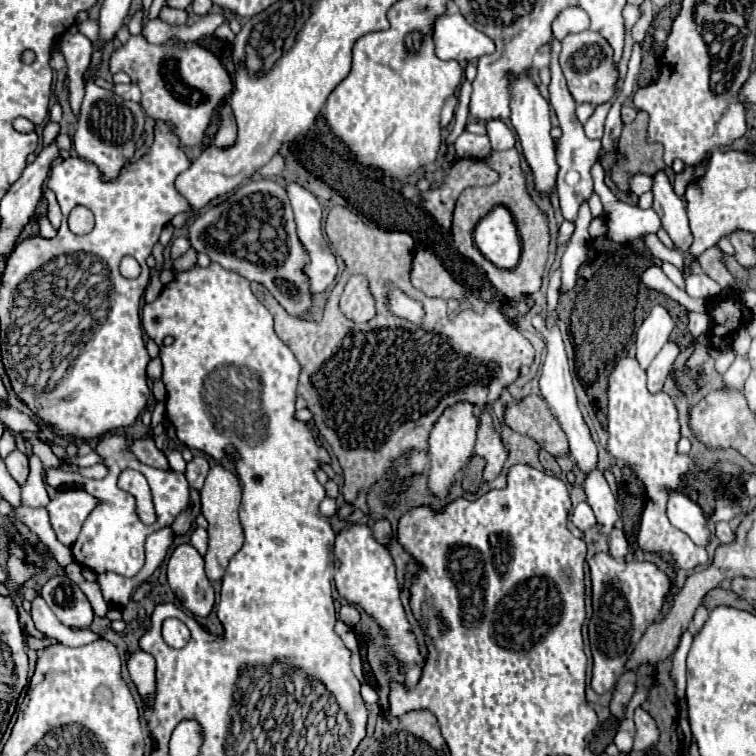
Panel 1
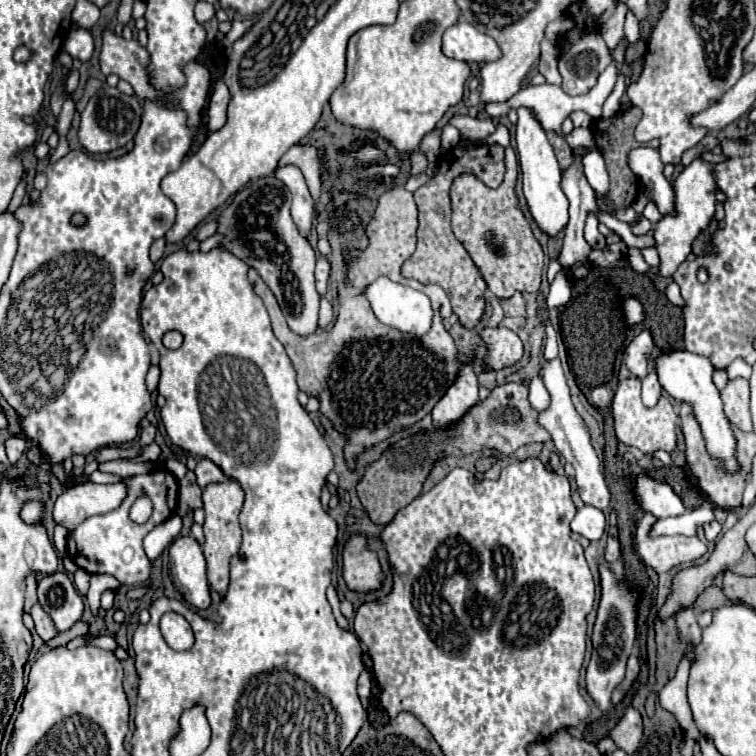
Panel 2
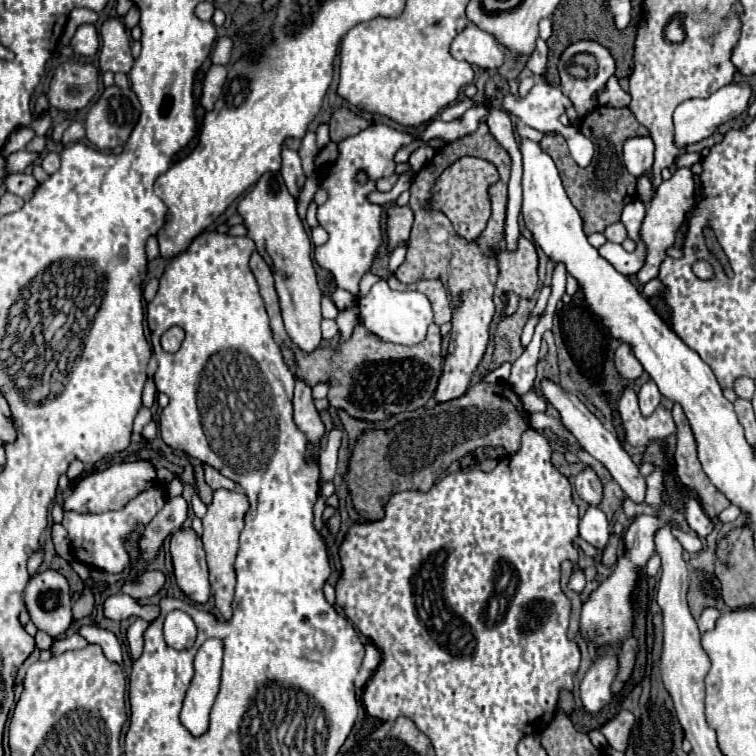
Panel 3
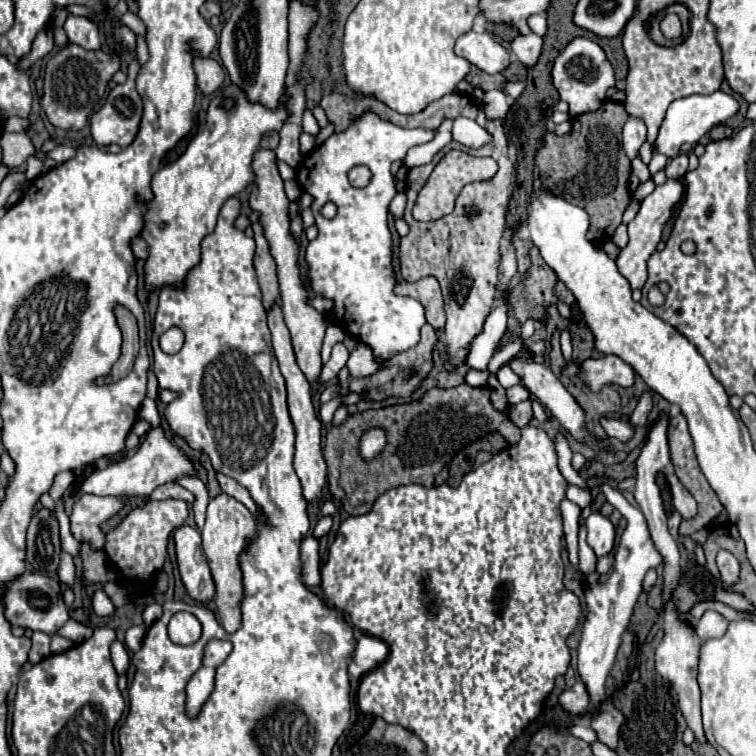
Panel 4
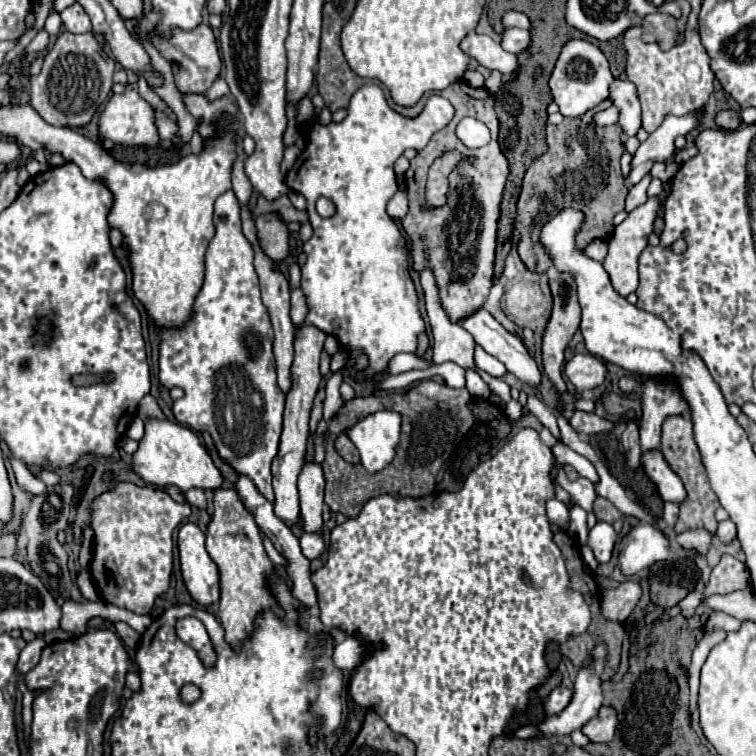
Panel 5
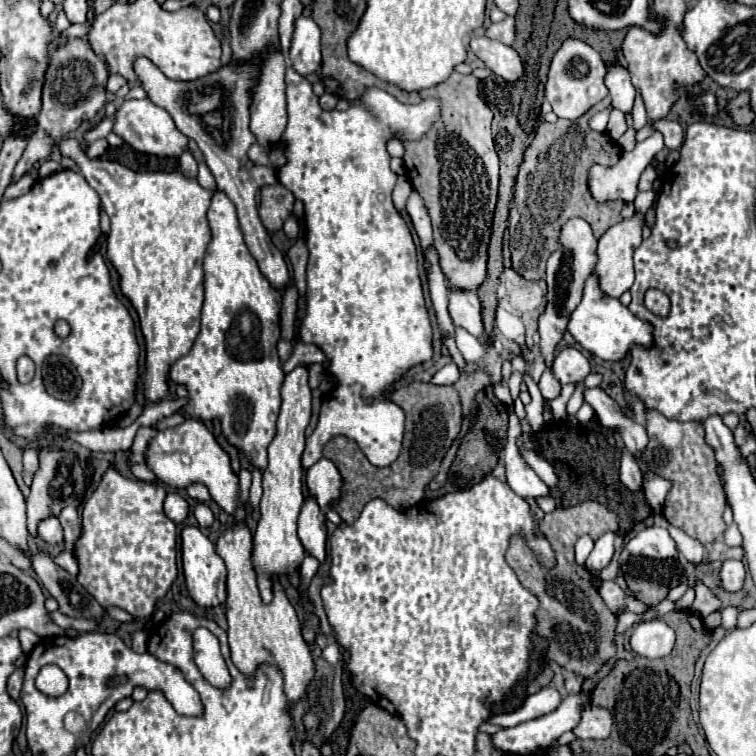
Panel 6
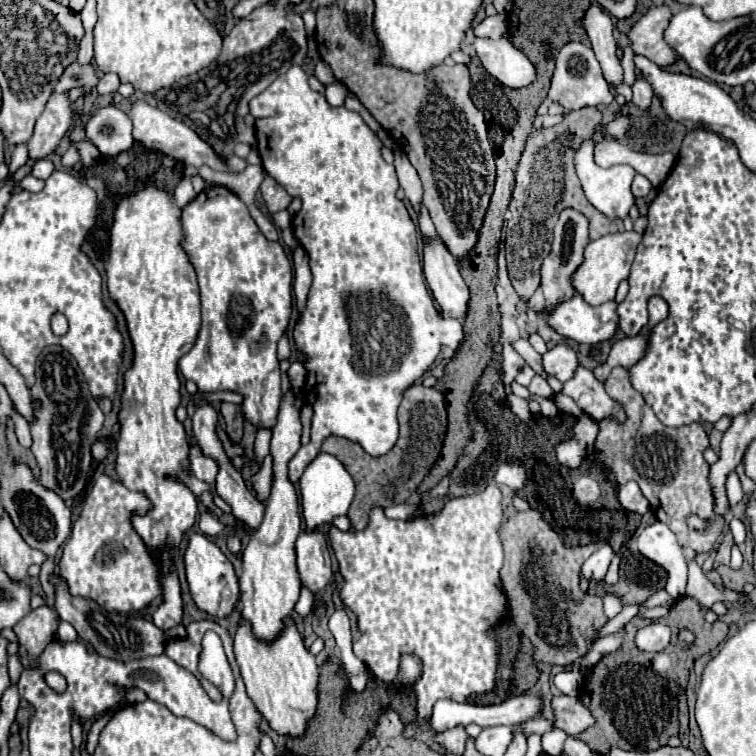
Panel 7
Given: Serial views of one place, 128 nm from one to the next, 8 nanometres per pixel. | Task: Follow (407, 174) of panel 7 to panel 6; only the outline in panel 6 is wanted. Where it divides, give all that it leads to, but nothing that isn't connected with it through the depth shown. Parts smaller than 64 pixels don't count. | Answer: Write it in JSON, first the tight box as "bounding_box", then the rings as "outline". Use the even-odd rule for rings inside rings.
{"bounding_box":[406,188,432,250],"outline":[[[412,188],[410,192],[410,198],[408,198],[408,204],[406,204],[406,210],[412,218],[412,224],[420,236],[420,246],[422,250],[426,246],[432,244],[432,226],[430,226],[430,220],[428,220],[428,210],[424,208],[424,200],[420,200],[420,194]]]}

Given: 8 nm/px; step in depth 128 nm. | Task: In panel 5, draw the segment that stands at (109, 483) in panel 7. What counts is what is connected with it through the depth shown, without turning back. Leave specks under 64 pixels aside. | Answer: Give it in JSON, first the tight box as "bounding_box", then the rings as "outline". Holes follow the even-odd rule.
{"bounding_box":[90,482,188,614],"outline":[[[114,482],[110,490],[96,496],[90,506],[90,528],[94,530],[90,574],[98,596],[136,614],[150,614],[154,600],[170,586],[172,532],[188,516],[188,504],[174,502],[168,492],[154,486]]]}

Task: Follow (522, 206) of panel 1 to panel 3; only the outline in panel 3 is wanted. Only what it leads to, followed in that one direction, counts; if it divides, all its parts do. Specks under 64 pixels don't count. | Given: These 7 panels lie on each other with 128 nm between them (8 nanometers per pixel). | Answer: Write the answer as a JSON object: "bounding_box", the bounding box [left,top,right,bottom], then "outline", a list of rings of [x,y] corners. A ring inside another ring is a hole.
{"bounding_box":[426,156,538,298],"outline":[[[464,156],[450,164],[438,178],[432,188],[432,200],[426,202],[428,210],[444,212],[450,222],[454,224],[454,230],[466,238],[474,240],[484,230],[488,218],[490,218],[490,200],[488,200],[489,187],[497,182],[498,171],[496,167],[483,159]],[[520,236],[518,250],[512,254],[502,248],[498,254],[498,264],[500,264],[500,276],[496,288],[500,292],[514,292],[524,298],[530,298],[536,292],[538,256],[530,240]]]}

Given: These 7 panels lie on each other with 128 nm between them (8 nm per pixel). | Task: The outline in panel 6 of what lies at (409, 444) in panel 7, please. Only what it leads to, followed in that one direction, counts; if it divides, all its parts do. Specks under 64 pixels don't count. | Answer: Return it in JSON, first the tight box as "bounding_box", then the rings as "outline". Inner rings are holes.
{"bounding_box":[324,382,462,524],"outline":[[[412,382],[408,386],[398,388],[392,394],[392,400],[406,414],[406,430],[404,430],[402,452],[396,462],[382,468],[382,478],[364,478],[370,474],[368,460],[338,460],[336,452],[324,452],[324,456],[330,458],[344,476],[344,496],[334,506],[334,510],[340,514],[340,518],[346,524],[354,524],[358,520],[364,504],[368,504],[368,500],[374,500],[374,498],[388,502],[396,510],[406,510],[406,508],[416,506],[424,498],[424,488],[438,474],[438,468],[446,454],[446,448],[450,448],[452,442],[456,440],[456,436],[460,434],[462,406],[460,406],[458,392],[452,386],[434,386],[434,384],[424,384],[424,382]]]}

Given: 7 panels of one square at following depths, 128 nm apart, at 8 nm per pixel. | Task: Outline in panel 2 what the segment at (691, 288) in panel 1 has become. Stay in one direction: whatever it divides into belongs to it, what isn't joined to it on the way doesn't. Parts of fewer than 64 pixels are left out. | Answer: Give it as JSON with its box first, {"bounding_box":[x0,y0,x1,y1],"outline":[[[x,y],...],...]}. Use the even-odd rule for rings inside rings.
{"bounding_box":[664,282,684,306],"outline":[[[670,282],[670,284],[664,288],[664,294],[666,294],[666,298],[668,298],[672,304],[676,304],[676,306],[682,306],[682,304],[684,304],[684,300],[682,300],[682,296],[680,296],[680,288],[678,288],[676,282]]]}

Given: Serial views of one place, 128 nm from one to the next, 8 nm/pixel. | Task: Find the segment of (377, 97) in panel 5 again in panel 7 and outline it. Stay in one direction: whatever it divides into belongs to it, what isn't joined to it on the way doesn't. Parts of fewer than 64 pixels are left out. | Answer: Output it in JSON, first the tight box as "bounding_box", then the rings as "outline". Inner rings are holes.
{"bounding_box":[250,66,464,484],"outline":[[[292,66],[288,72],[284,72],[282,76],[278,76],[260,96],[252,98],[250,104],[250,114],[256,118],[256,140],[258,140],[258,152],[262,158],[262,166],[264,170],[278,180],[286,192],[290,196],[298,196],[302,200],[302,210],[292,218],[292,228],[296,234],[296,240],[302,244],[302,248],[306,248],[308,258],[310,258],[310,268],[312,268],[312,286],[308,290],[308,298],[306,298],[306,306],[300,312],[300,318],[294,326],[294,344],[296,348],[304,354],[304,368],[308,372],[306,376],[306,386],[304,386],[304,400],[312,406],[312,438],[310,438],[310,448],[300,448],[296,452],[296,456],[288,462],[288,478],[292,480],[292,484],[298,482],[298,478],[302,476],[304,468],[318,456],[320,446],[324,442],[324,438],[328,436],[340,436],[340,438],[348,438],[356,444],[360,444],[364,448],[364,452],[368,452],[370,456],[382,456],[386,454],[398,438],[398,420],[396,420],[396,410],[400,406],[402,394],[406,392],[406,388],[410,388],[434,362],[434,358],[438,356],[438,350],[444,344],[450,344],[450,348],[456,350],[456,346],[462,342],[464,338],[464,330],[462,330],[462,322],[460,320],[452,320],[452,318],[444,318],[436,306],[432,296],[428,294],[426,288],[426,278],[424,278],[423,267],[420,264],[420,256],[418,256],[418,236],[416,236],[416,228],[414,222],[404,206],[404,202],[396,196],[398,190],[398,178],[396,178],[396,168],[388,162],[384,162],[384,158],[380,156],[380,140],[378,136],[364,124],[364,120],[360,118],[360,114],[350,112],[346,108],[334,108],[326,102],[324,94],[312,90],[308,86],[308,76],[304,74],[304,70],[300,66]]]}

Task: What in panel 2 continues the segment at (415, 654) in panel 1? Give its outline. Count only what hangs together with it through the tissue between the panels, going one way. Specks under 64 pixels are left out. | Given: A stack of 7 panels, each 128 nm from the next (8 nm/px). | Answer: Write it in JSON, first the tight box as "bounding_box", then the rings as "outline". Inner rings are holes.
{"bounding_box":[344,536,382,592],"outline":[[[352,536],[344,548],[344,580],[352,590],[368,592],[380,586],[382,570],[378,556],[366,550],[362,536]]]}

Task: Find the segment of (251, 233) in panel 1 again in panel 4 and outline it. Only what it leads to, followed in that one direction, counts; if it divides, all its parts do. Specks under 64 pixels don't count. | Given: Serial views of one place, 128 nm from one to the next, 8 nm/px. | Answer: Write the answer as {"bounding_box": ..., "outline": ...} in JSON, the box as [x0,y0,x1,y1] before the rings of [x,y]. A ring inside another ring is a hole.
{"bounding_box":[250,148,326,384],"outline":[[[260,148],[260,152],[256,152],[256,156],[252,158],[252,172],[256,176],[256,180],[252,182],[252,194],[250,194],[250,206],[252,210],[260,212],[260,222],[264,226],[264,236],[270,242],[270,250],[272,256],[278,264],[278,280],[280,280],[280,302],[282,302],[282,312],[284,312],[284,320],[286,326],[292,334],[292,346],[294,346],[294,354],[296,354],[296,362],[300,366],[300,370],[304,372],[306,380],[310,384],[314,384],[320,378],[322,372],[322,362],[320,362],[320,346],[326,334],[326,322],[324,316],[318,314],[314,308],[310,308],[306,304],[306,286],[304,280],[300,278],[300,270],[298,270],[298,242],[290,236],[288,232],[288,198],[284,194],[284,184],[282,178],[278,174],[276,168],[276,152],[270,148]]]}

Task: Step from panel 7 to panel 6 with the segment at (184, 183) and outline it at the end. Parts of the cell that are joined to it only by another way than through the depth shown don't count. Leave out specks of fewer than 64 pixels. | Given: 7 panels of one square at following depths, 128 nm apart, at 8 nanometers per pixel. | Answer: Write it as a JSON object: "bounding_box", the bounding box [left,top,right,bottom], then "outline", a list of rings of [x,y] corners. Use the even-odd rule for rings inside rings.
{"bounding_box":[180,152,198,178],"outline":[[[184,152],[180,156],[180,170],[188,178],[194,178],[198,174],[198,164],[196,164],[196,160],[194,160],[194,156],[190,152]]]}

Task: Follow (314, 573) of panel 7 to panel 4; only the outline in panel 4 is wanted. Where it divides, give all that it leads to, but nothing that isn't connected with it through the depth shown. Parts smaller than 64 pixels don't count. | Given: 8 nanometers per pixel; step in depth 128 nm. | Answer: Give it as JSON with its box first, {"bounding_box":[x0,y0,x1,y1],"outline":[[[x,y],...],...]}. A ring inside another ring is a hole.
{"bounding_box":[268,302,326,504],"outline":[[[280,302],[272,304],[272,308],[268,310],[268,326],[272,332],[272,344],[274,344],[274,354],[276,360],[280,364],[280,372],[286,380],[286,392],[288,392],[288,410],[290,410],[290,418],[294,422],[294,430],[296,430],[296,454],[294,454],[294,470],[296,476],[300,478],[302,484],[302,492],[304,492],[304,500],[308,500],[308,504],[320,504],[322,498],[322,490],[326,486],[326,462],[322,456],[322,442],[320,442],[320,430],[322,430],[322,422],[318,420],[318,412],[312,406],[312,394],[310,394],[310,384],[304,378],[302,370],[296,364],[294,358],[294,350],[290,344],[290,332],[284,324],[284,316],[282,316],[282,308]]]}

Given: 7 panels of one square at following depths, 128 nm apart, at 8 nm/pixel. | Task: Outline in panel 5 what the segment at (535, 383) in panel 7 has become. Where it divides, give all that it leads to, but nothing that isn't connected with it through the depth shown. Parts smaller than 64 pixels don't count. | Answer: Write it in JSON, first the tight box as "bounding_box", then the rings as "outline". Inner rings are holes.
{"bounding_box":[542,240,608,394],"outline":[[[592,240],[586,248],[584,248],[584,254],[588,258],[594,258],[598,262],[602,262],[606,258],[606,252],[608,252],[608,246],[606,246],[606,240]],[[556,272],[554,276],[550,276],[550,290],[554,296],[554,306],[552,306],[552,316],[544,330],[544,340],[542,340],[542,368],[544,368],[544,374],[550,378],[554,392],[564,394],[566,382],[562,380],[562,370],[560,370],[564,364],[564,350],[580,324],[580,306],[578,306],[578,292],[576,292],[574,276],[568,272]]]}

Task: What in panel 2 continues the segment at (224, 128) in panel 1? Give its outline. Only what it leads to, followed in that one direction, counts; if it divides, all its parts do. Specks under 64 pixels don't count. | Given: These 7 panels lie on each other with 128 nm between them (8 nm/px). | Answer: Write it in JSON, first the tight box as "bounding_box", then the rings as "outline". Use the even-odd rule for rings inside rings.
{"bounding_box":[208,78,228,130],"outline":[[[218,78],[212,86],[212,94],[210,94],[210,100],[208,100],[208,128],[210,130],[218,130],[224,126],[226,122],[226,106],[228,106],[228,88],[226,84]]]}

